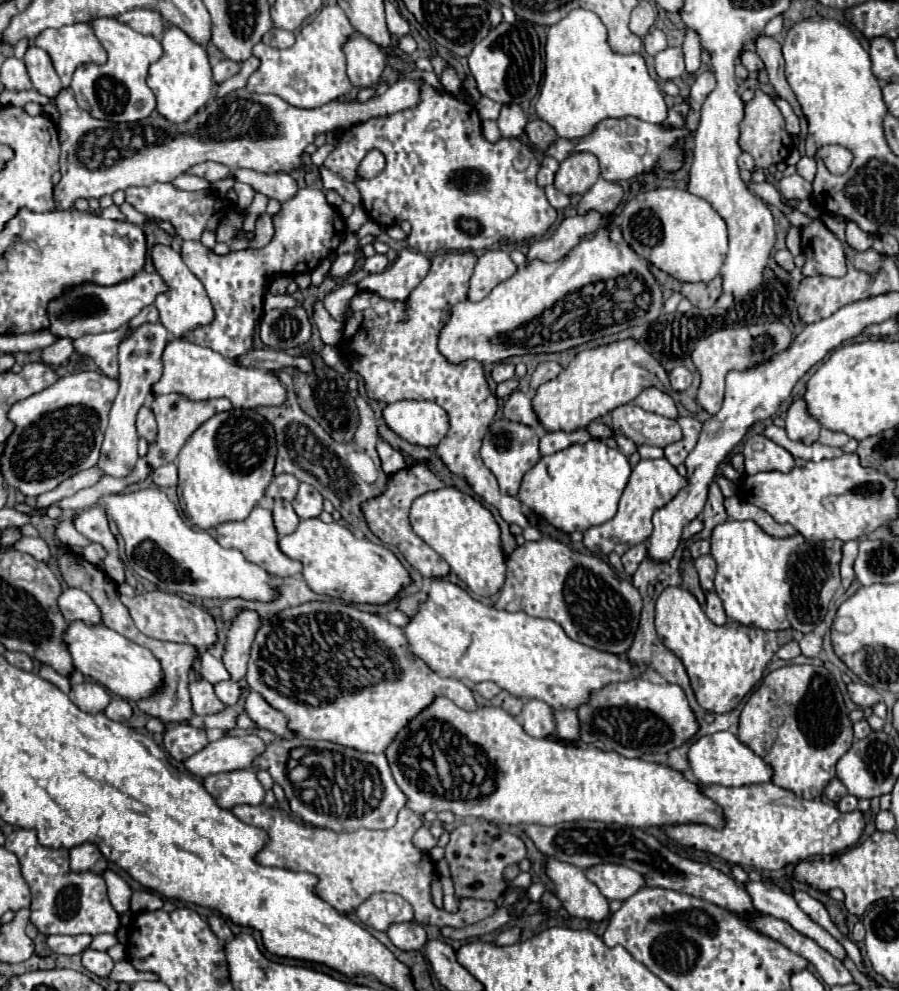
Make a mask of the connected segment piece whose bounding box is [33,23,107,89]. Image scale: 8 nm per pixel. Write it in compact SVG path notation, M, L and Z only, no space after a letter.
M73 23L61 29L45 29L33 41L45 49L53 61L63 89L69 89L73 71L83 63L105 63L107 53L87 23Z

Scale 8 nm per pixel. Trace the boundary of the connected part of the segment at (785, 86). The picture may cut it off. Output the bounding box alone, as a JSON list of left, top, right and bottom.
[755,35,801,117]

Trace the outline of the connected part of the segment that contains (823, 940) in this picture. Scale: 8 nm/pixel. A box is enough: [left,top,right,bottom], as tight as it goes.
[745,881,845,959]

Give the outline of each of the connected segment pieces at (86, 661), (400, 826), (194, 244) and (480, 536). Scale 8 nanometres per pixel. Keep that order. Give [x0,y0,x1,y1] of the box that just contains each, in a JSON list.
[[63,621,163,701],[231,805,495,927],[181,187,345,361],[409,487,505,597]]

